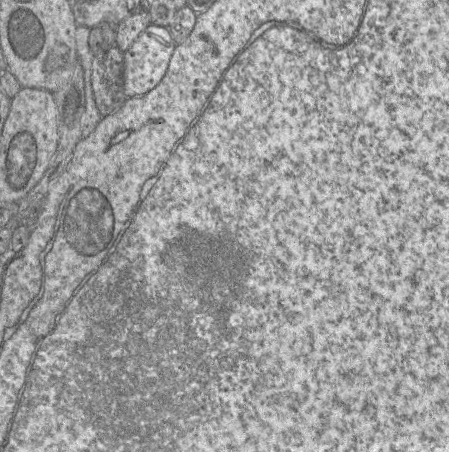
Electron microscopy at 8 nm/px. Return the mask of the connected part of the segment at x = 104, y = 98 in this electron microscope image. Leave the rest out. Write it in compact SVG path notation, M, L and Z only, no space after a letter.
M116 45L94 57L92 90L102 117L118 110L128 99L124 92L124 52Z

